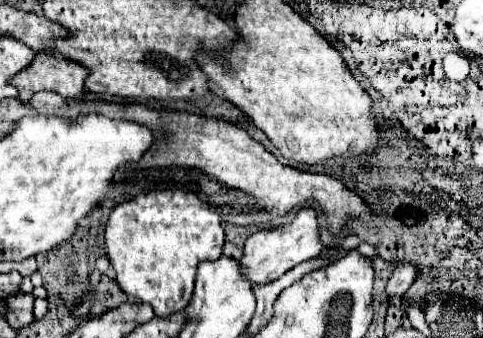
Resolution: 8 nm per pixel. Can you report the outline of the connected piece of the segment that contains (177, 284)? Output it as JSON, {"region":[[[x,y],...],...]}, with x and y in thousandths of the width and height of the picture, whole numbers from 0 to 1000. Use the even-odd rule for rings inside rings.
{"region":[[[329,559],[292,571],[271,595],[242,607],[217,672],[217,737],[222,760],[238,796],[238,825],[246,849],[284,879],[296,896],[308,896],[321,914],[321,932],[346,938],[354,926],[379,920],[400,873],[400,831],[408,814],[408,784],[416,772],[445,772],[462,749],[466,689],[458,672],[458,642],[404,571],[379,559]]]}

